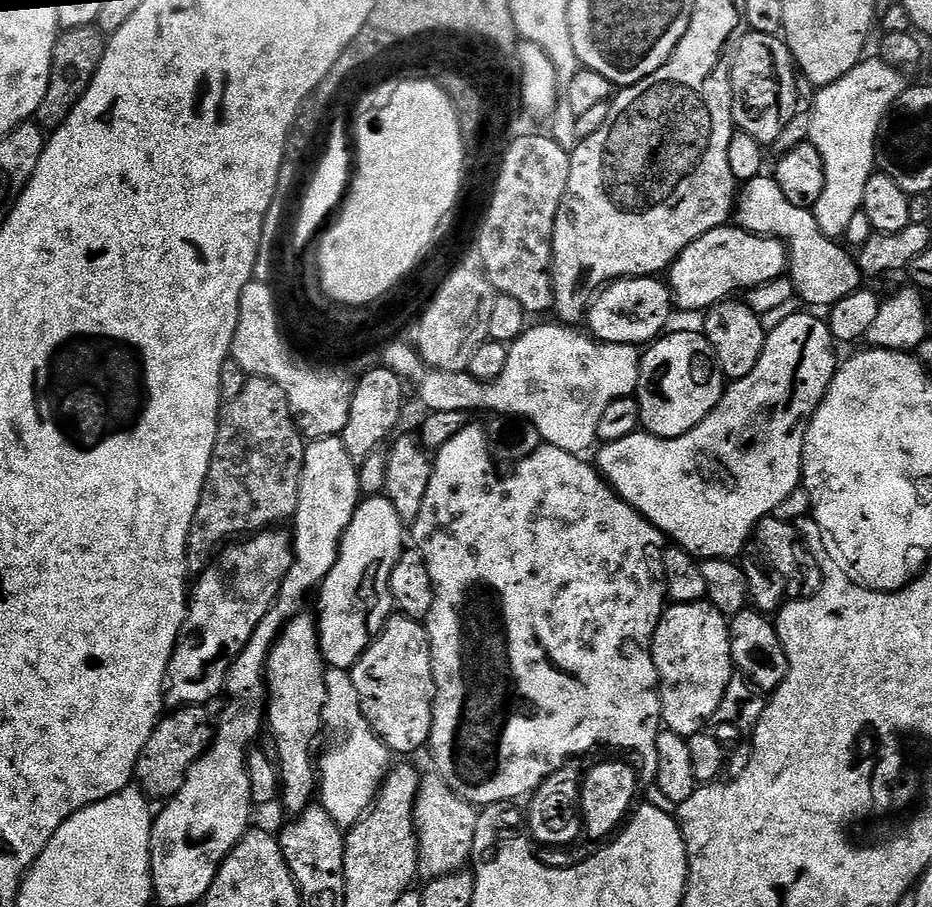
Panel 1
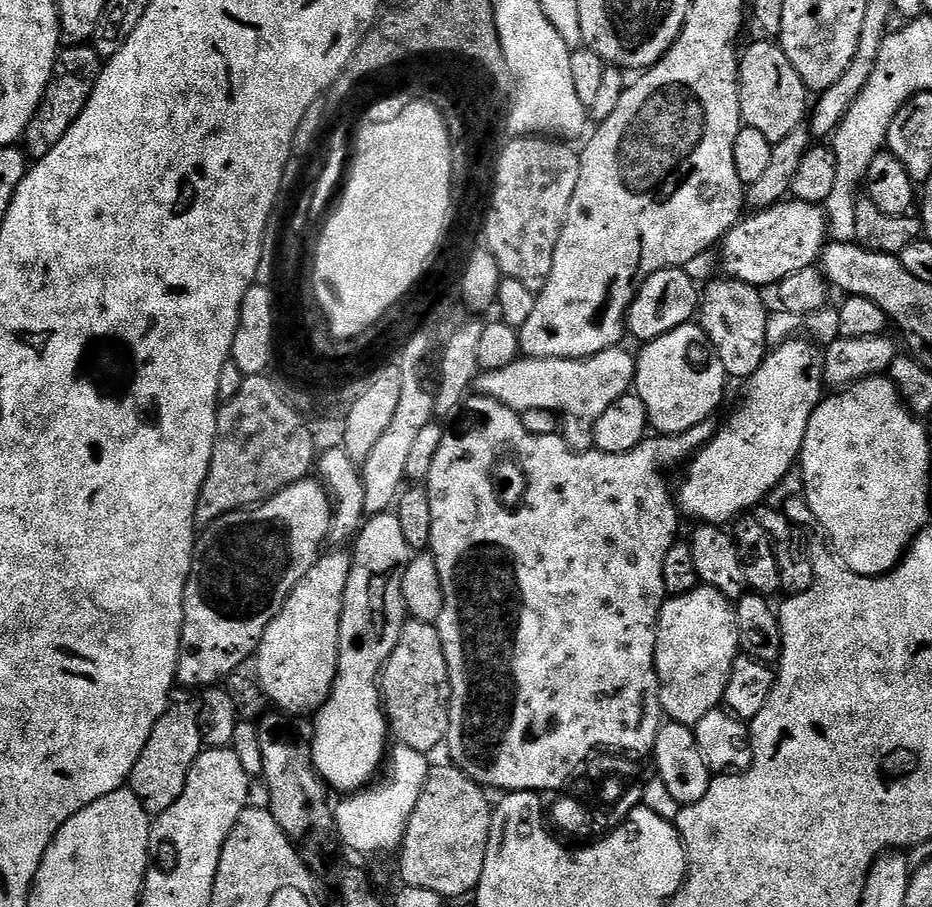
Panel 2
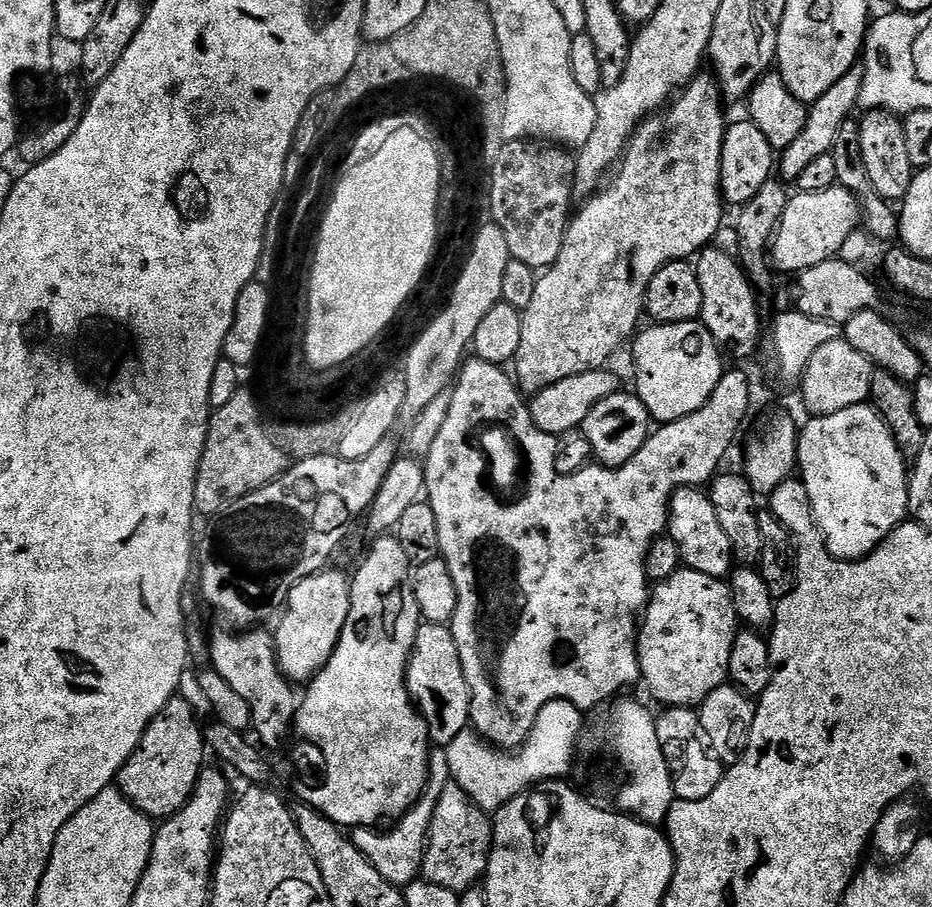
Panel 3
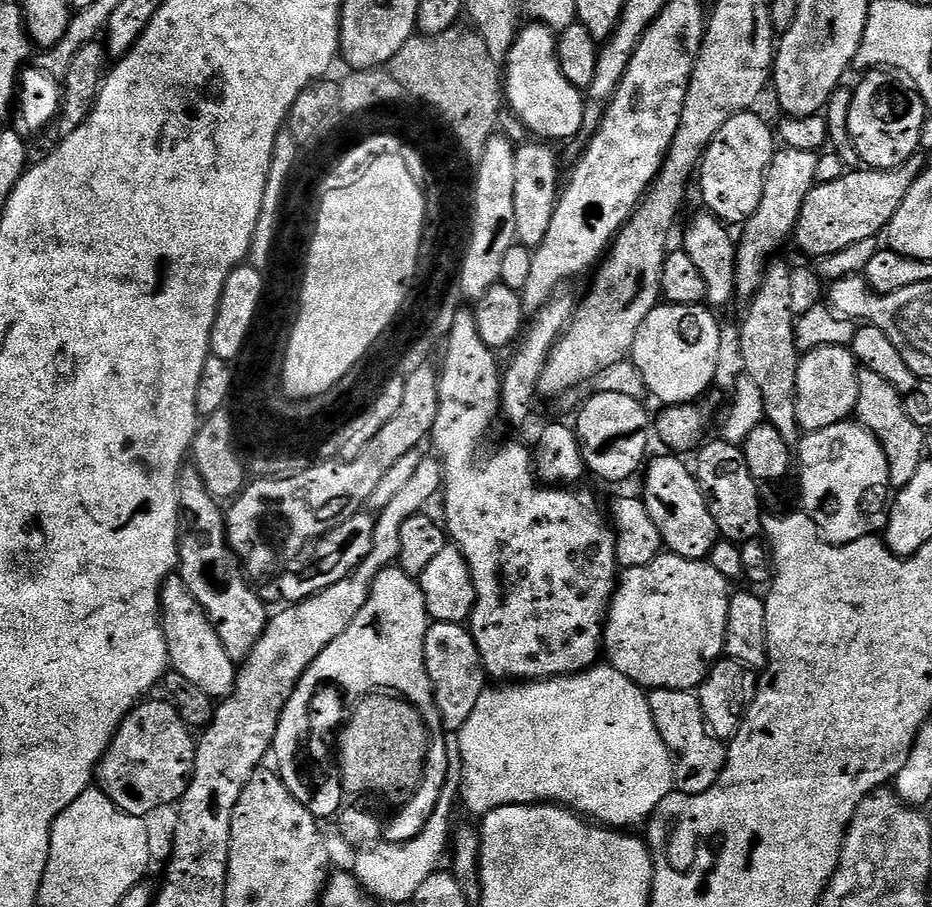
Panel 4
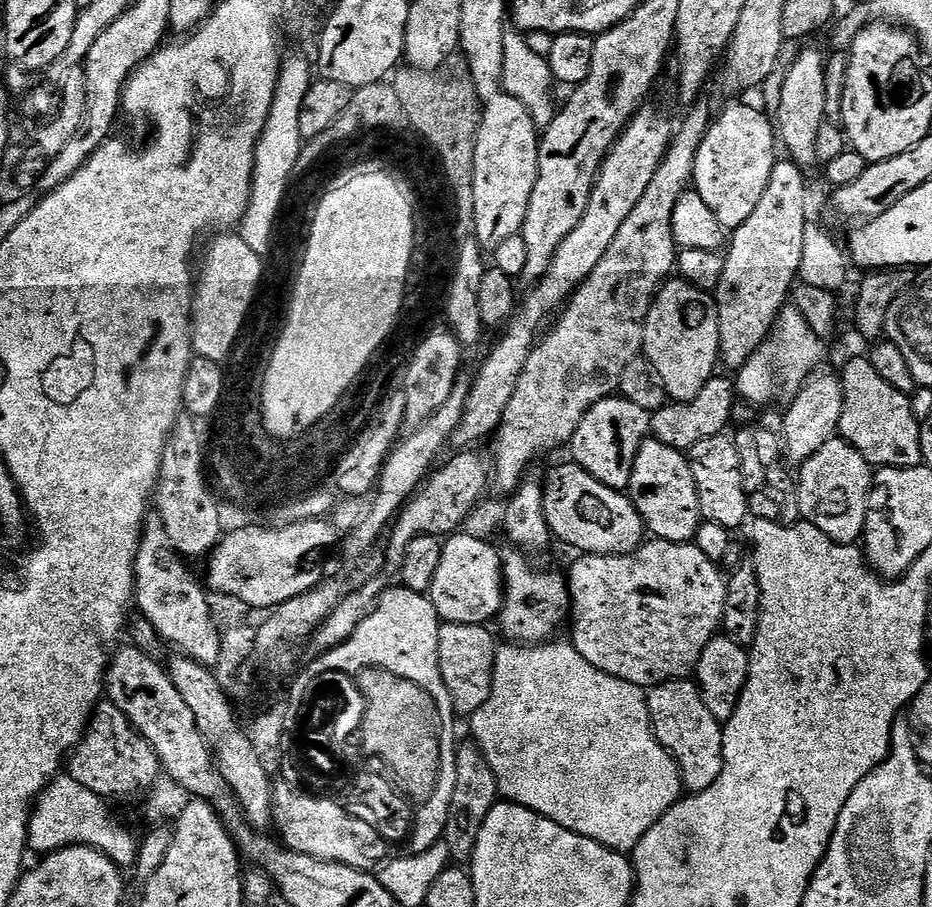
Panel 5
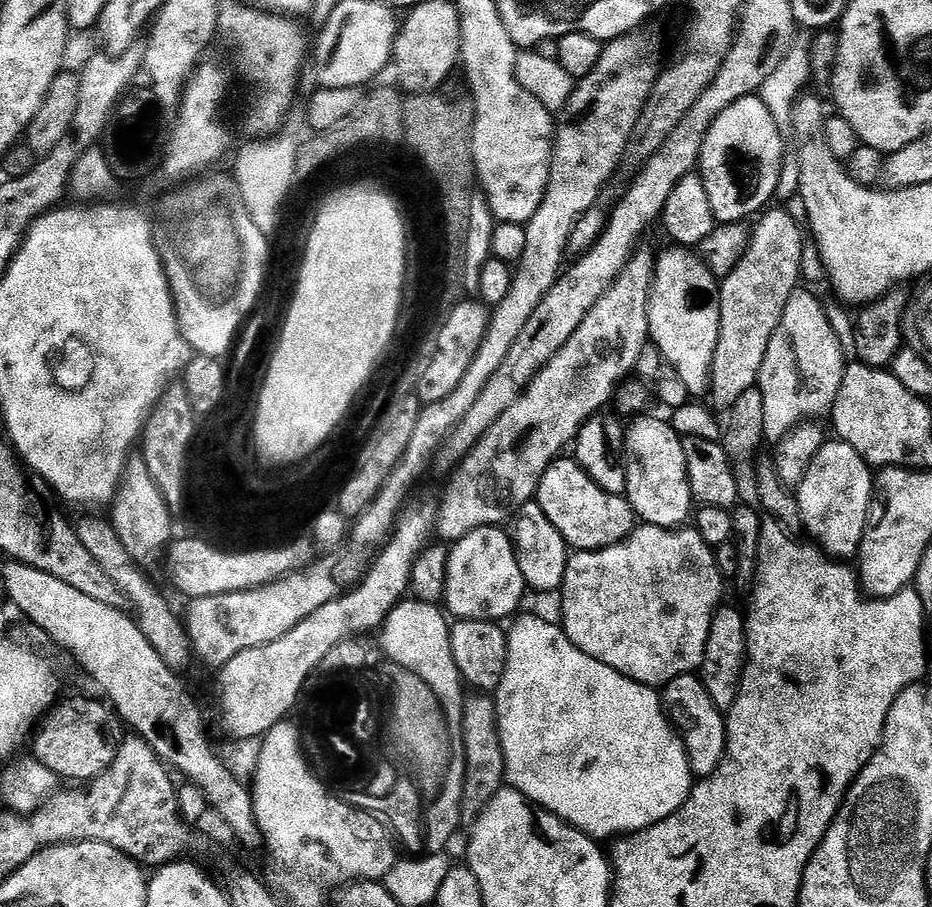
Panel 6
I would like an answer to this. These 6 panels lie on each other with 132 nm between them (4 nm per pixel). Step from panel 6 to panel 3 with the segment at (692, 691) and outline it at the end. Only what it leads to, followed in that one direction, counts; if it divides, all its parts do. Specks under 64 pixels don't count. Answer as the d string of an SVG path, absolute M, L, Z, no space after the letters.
M665 707L661 712L664 713L656 716L658 742L662 746L662 754L666 754L676 799L701 800L714 794L718 782L722 782L726 768L712 753L704 739L704 732L700 728L699 711L696 708Z

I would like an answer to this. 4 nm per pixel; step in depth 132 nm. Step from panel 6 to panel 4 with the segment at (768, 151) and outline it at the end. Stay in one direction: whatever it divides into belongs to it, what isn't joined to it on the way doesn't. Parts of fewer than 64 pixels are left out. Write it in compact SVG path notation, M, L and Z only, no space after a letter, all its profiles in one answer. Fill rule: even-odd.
M749 110L730 118L710 142L700 161L698 184L704 195L704 204L709 213L725 225L743 226L756 213L762 202L762 190L766 170L772 155L778 150L778 140L774 128L767 124L755 111ZM773 136L773 137L772 137Z

